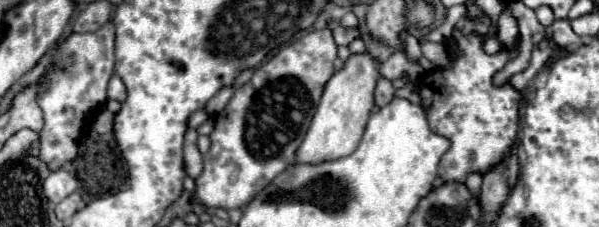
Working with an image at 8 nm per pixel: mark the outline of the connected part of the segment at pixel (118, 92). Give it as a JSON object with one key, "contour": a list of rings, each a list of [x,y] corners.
{"contour":[[[113,75],[113,77],[109,79],[107,97],[109,97],[109,99],[115,99],[115,101],[125,101],[125,97],[127,97],[125,85],[123,85],[123,81],[121,81],[117,75]]]}

